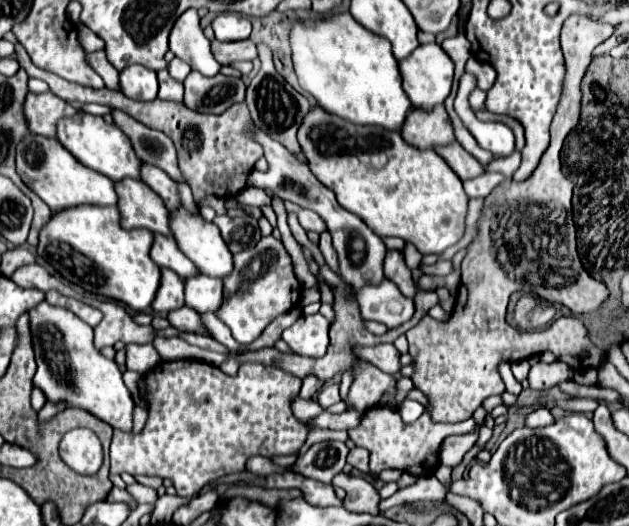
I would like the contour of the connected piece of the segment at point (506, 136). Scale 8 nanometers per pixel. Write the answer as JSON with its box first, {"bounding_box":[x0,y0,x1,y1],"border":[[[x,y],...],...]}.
{"bounding_box":[454,73,514,157],"border":[[[468,73],[462,75],[460,79],[460,89],[454,101],[454,111],[458,113],[458,117],[462,119],[464,127],[474,135],[474,139],[478,141],[478,145],[482,149],[492,151],[498,157],[508,157],[514,151],[514,133],[508,125],[504,123],[484,123],[480,119],[476,119],[474,111],[470,109],[466,97],[470,95],[470,91],[474,89],[474,77],[470,77]]]}

